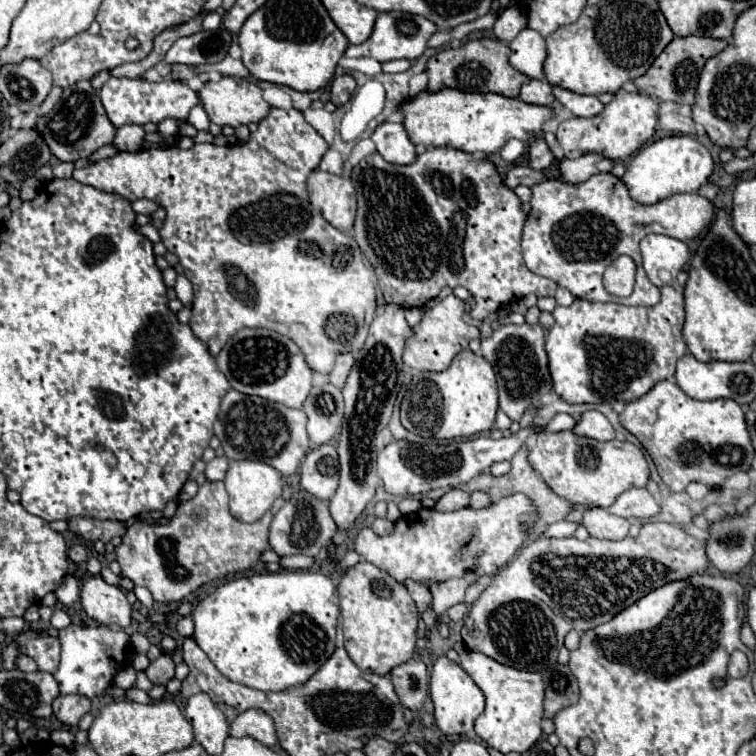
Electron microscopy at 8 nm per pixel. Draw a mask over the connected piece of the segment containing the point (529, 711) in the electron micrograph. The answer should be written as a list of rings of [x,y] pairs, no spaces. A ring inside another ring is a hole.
[[[465,651],[459,655],[459,665],[483,691],[487,705],[483,715],[475,721],[475,733],[493,749],[501,753],[527,751],[541,737],[541,719],[544,718],[543,701],[545,684],[539,673],[519,671],[485,657],[483,653]]]

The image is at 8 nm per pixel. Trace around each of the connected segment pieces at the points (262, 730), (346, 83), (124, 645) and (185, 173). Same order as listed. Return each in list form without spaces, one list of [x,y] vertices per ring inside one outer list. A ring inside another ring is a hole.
[[[249,709],[245,713],[239,713],[237,719],[231,723],[229,735],[231,737],[253,737],[267,747],[273,747],[277,743],[273,719],[259,709]]]
[[[345,73],[345,75],[339,75],[333,79],[331,83],[331,101],[339,107],[339,105],[345,105],[351,97],[351,93],[355,91],[355,77]]]
[[[69,625],[59,631],[61,641],[61,663],[59,663],[59,689],[63,695],[77,693],[85,697],[101,697],[105,689],[111,685],[113,675],[121,669],[127,661],[129,635],[123,629],[111,629],[105,625],[99,627],[81,627]]]
[[[271,109],[245,145],[203,143],[187,150],[153,147],[136,153],[119,152],[89,167],[75,169],[73,179],[107,193],[123,195],[125,199],[145,197],[157,201],[167,211],[167,219],[159,231],[161,241],[185,265],[185,277],[193,283],[195,293],[189,327],[209,347],[213,357],[239,329],[265,327],[293,339],[313,371],[329,373],[335,355],[357,353],[365,343],[377,307],[377,279],[355,239],[337,231],[323,217],[317,217],[305,195],[307,175],[317,169],[327,149],[325,139],[303,119],[301,111]],[[233,271],[245,275],[251,285],[233,285]]]

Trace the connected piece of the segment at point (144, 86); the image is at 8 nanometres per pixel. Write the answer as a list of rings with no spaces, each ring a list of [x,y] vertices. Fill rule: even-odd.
[[[111,77],[101,87],[101,103],[107,111],[109,121],[115,127],[121,125],[145,125],[145,123],[161,123],[163,119],[183,119],[187,113],[199,103],[199,97],[195,91],[191,91],[185,83],[165,79],[161,83],[149,83],[145,79],[117,79]]]

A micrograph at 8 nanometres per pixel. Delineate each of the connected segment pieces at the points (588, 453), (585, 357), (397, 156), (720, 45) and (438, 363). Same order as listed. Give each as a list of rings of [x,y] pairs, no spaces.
[[[541,431],[537,433],[535,447],[529,451],[529,459],[553,493],[583,507],[607,509],[617,495],[631,487],[645,487],[649,481],[649,465],[641,449],[629,441],[613,439],[597,443],[589,437],[577,437],[571,431]]]
[[[671,285],[661,287],[661,301],[653,307],[627,307],[617,303],[575,299],[573,305],[569,307],[555,307],[553,317],[555,317],[555,325],[547,333],[545,349],[549,353],[553,391],[567,403],[601,403],[601,401],[611,403],[611,401],[639,399],[657,381],[673,377],[677,359],[683,357],[687,351],[681,339],[681,327],[685,319],[683,293]]]
[[[381,123],[373,135],[371,141],[377,147],[377,153],[393,165],[409,165],[415,161],[415,147],[407,137],[407,131],[401,123]]]
[[[687,35],[687,37],[675,37],[665,51],[653,61],[649,71],[641,77],[637,77],[633,83],[637,91],[647,93],[651,97],[657,97],[659,101],[677,101],[677,103],[687,103],[693,105],[693,95],[695,87],[701,75],[701,69],[705,61],[717,53],[721,53],[727,47],[725,41],[713,39],[713,37],[697,37],[697,35]]]
[[[453,293],[447,295],[443,301],[435,303],[429,311],[425,311],[423,319],[413,327],[413,337],[405,341],[403,363],[419,369],[419,371],[445,371],[453,357],[463,351],[471,339],[479,337],[479,329],[463,321],[465,303],[459,301]]]

